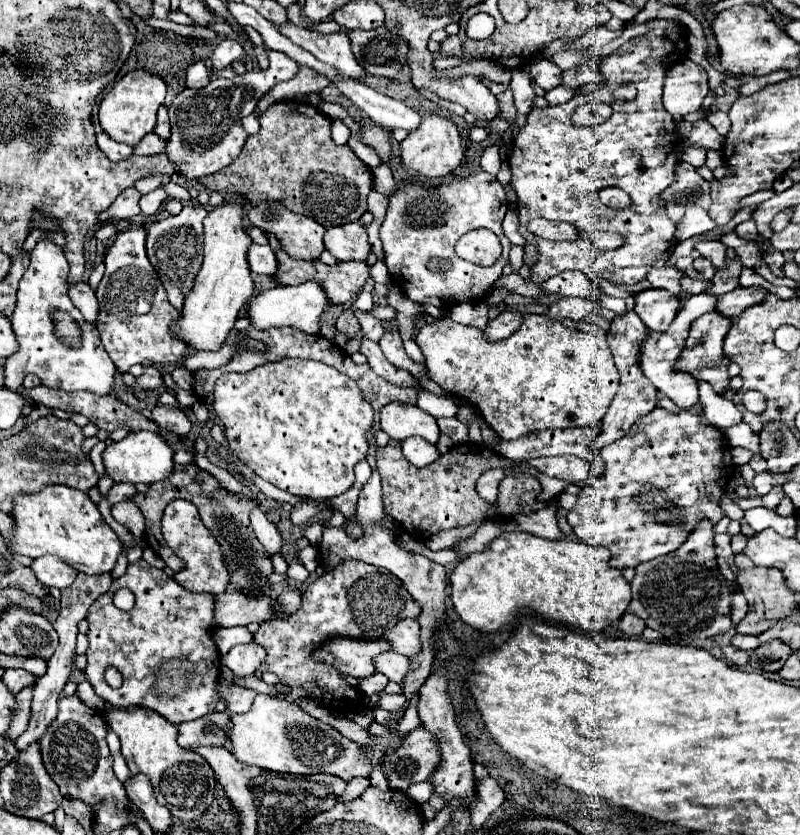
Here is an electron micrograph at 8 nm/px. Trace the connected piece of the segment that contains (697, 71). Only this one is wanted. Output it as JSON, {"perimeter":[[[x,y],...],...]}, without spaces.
{"perimeter":[[[686,60],[676,62],[674,66],[670,66],[668,74],[666,74],[666,82],[664,82],[664,108],[672,114],[672,116],[686,116],[688,112],[696,112],[702,106],[702,100],[708,94],[708,76],[706,70],[700,68],[698,64]]]}

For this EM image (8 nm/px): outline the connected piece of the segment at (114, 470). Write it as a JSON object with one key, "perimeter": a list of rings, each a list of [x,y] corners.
{"perimeter":[[[142,430],[142,432],[132,432],[120,442],[108,444],[106,450],[102,452],[106,472],[114,478],[114,482],[130,482],[130,484],[154,484],[160,480],[166,480],[174,472],[174,450],[172,446],[156,432]]]}

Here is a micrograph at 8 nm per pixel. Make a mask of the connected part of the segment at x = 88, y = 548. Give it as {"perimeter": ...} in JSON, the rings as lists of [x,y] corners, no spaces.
{"perimeter":[[[46,486],[34,496],[20,494],[18,498],[14,498],[12,518],[16,522],[12,538],[14,552],[30,558],[40,558],[48,552],[58,556],[62,562],[76,568],[78,572],[90,576],[112,572],[116,560],[124,550],[120,538],[106,524],[98,506],[88,498],[88,494],[68,486]]]}

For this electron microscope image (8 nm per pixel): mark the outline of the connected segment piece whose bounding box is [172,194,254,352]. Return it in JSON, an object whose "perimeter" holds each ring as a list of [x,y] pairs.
{"perimeter":[[[238,194],[226,204],[212,208],[212,212],[204,218],[204,262],[190,296],[184,300],[182,318],[172,326],[172,332],[186,344],[194,346],[196,352],[218,350],[228,332],[234,328],[238,312],[254,294],[254,282],[246,262],[246,250],[252,246],[252,240],[246,234],[244,202],[246,198]]]}

